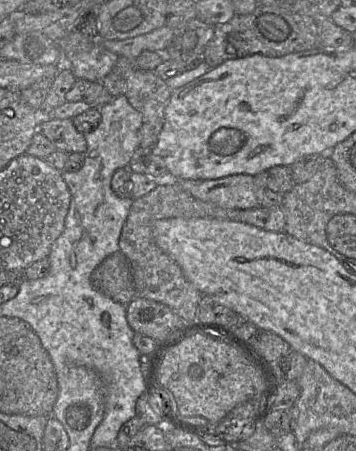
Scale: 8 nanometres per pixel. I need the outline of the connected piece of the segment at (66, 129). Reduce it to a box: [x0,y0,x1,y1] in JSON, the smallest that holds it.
[39,119,87,154]

